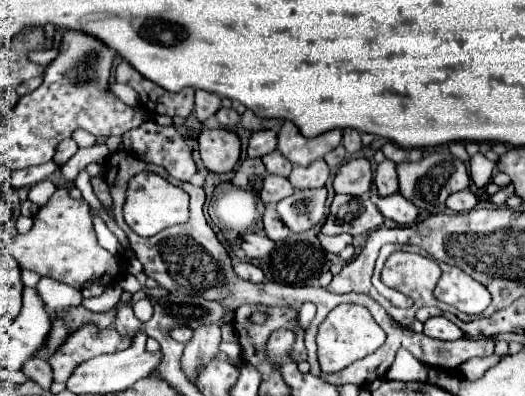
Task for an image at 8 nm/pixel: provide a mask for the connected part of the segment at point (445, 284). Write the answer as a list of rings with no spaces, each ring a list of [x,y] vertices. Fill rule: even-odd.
[[[439,262],[441,279],[433,291],[435,299],[453,305],[455,309],[471,315],[483,313],[491,303],[491,294],[479,281],[471,279],[458,267]]]

